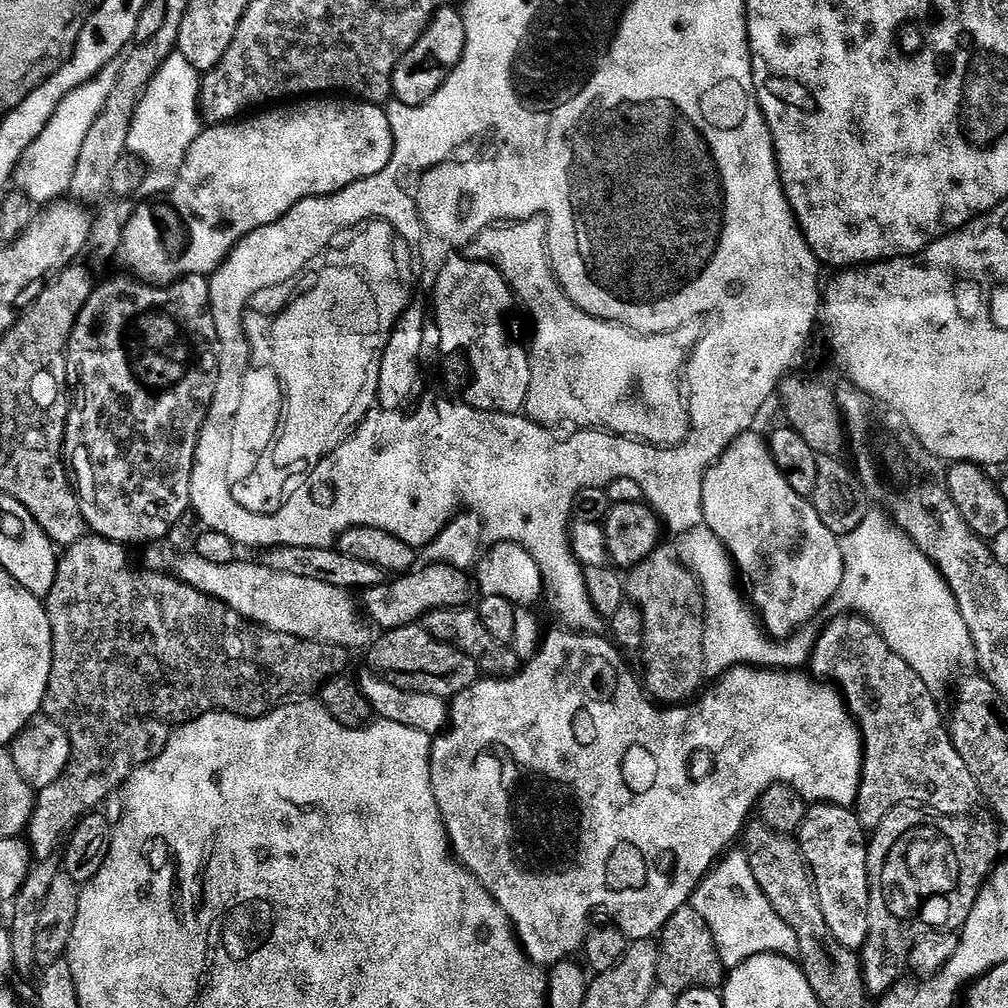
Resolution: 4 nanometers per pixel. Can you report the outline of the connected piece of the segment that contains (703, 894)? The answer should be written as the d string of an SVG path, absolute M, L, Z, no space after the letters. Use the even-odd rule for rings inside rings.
M743 851L732 852L700 885L690 901L691 907L710 929L715 947L728 956L747 958L770 952L795 957L800 950L796 930L758 886ZM720 947L720 948L719 948Z

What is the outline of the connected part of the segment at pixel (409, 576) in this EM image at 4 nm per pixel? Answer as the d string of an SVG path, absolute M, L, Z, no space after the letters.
M432 562L432 565L429 566L429 568L420 568L417 567L415 570L409 571L407 574L400 574L395 577L396 580L393 582L392 585L387 588L386 584L384 582L381 582L375 586L369 587L367 589L368 592L368 612L370 615L372 615L372 620L376 624L381 624L379 627L381 629L387 630L389 628L398 628L401 624L411 624L413 622L419 621L421 617L423 617L424 613L431 612L434 608L451 608L453 606L460 606L465 603L464 600L468 596L468 578L470 582L470 576L467 571L461 570L459 568L454 568L451 565L449 565L447 562Z

